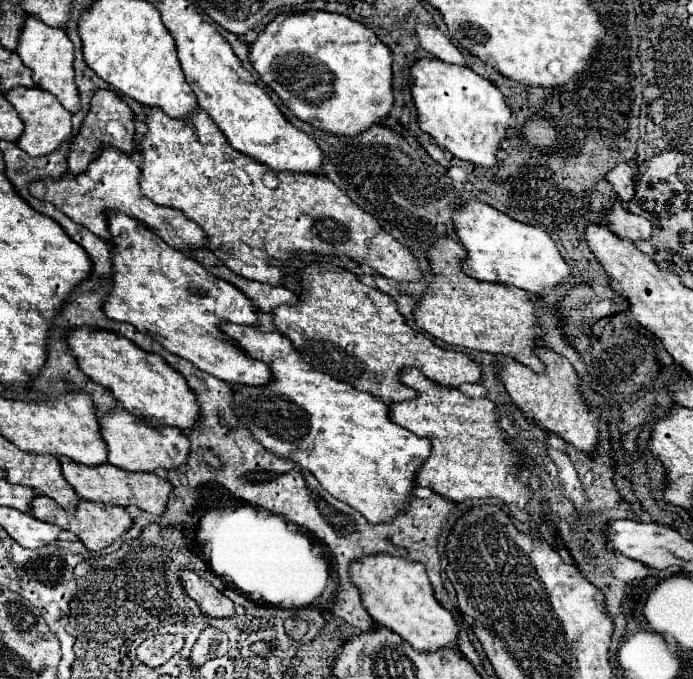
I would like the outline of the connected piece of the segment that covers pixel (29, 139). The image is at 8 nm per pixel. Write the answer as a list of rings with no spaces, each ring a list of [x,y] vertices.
[[[14,88],[14,92],[8,92],[6,98],[16,108],[24,122],[24,134],[18,138],[18,146],[30,154],[30,156],[46,156],[60,148],[64,140],[72,134],[72,114],[62,108],[62,104],[46,90],[42,88]]]

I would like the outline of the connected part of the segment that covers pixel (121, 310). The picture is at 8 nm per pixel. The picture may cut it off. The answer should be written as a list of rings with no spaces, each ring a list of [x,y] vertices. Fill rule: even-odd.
[[[108,214],[114,240],[114,288],[106,298],[104,312],[118,322],[134,324],[142,334],[158,340],[168,352],[190,360],[200,370],[244,386],[266,386],[272,380],[270,368],[236,346],[220,324],[234,322],[256,326],[258,314],[252,300],[226,280],[212,276],[202,264],[168,246],[142,222],[124,214]]]

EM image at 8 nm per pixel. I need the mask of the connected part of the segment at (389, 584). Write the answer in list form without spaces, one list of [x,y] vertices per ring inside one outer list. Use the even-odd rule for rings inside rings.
[[[386,554],[368,556],[368,560],[358,560],[352,564],[352,582],[360,588],[362,604],[368,610],[368,614],[374,618],[374,622],[396,632],[414,650],[436,652],[442,648],[458,648],[458,624],[456,624],[454,616],[444,606],[440,606],[440,602],[434,598],[434,590],[432,590],[428,576],[426,576],[424,564],[398,560],[398,558],[392,558]]]

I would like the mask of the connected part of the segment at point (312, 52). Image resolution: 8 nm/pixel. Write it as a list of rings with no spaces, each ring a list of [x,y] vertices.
[[[330,12],[280,14],[250,46],[250,60],[260,78],[282,98],[282,102],[304,122],[336,136],[356,136],[380,120],[394,106],[392,50],[382,44],[364,24]]]

